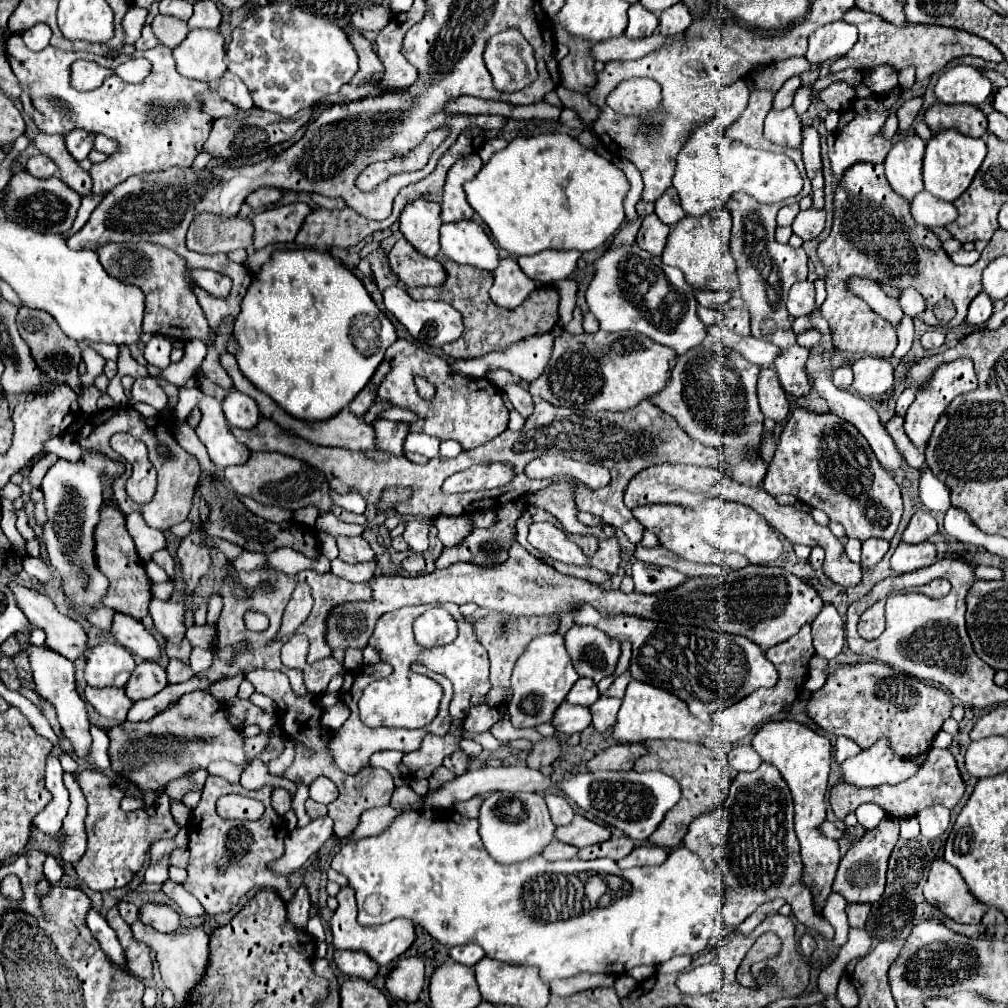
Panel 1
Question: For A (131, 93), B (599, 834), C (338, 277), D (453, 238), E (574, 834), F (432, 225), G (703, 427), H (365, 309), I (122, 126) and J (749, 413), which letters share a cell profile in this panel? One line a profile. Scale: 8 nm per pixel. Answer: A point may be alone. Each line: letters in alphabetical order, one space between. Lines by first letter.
A I
B E
C H
D
F
G J

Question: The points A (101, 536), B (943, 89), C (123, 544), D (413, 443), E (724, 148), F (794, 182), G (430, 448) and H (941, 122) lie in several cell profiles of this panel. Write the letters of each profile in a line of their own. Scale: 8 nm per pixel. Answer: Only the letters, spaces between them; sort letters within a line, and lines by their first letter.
A C
B
D G
E F
H

